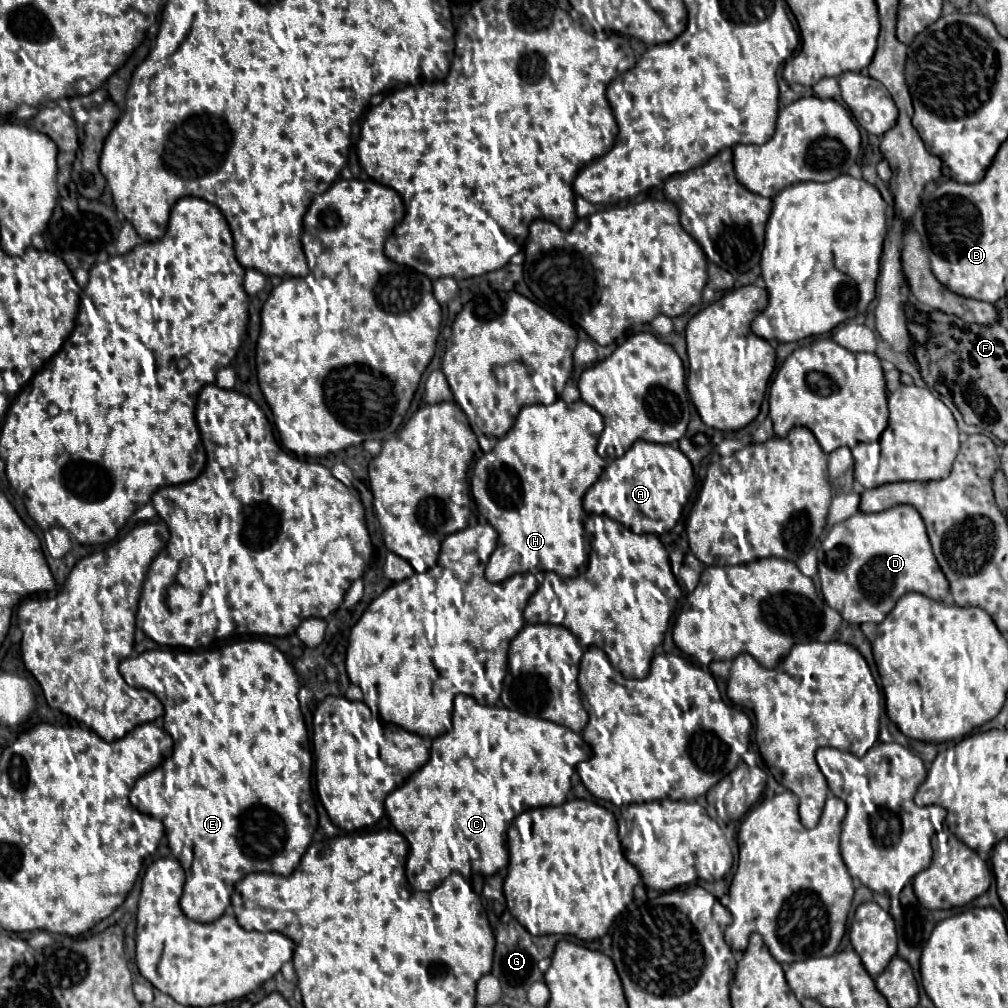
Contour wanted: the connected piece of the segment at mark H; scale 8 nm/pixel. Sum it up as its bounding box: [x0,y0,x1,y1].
[471,400,605,582]

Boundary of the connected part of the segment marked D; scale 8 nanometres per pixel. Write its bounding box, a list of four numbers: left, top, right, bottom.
[819,504,949,624]

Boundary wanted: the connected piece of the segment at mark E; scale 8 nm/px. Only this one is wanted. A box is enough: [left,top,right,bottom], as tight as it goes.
[119,638,319,922]

